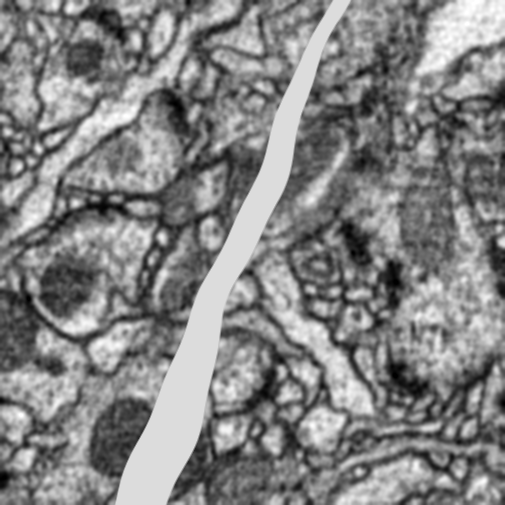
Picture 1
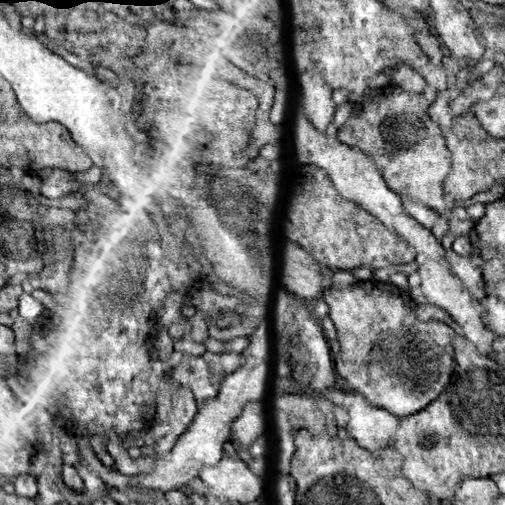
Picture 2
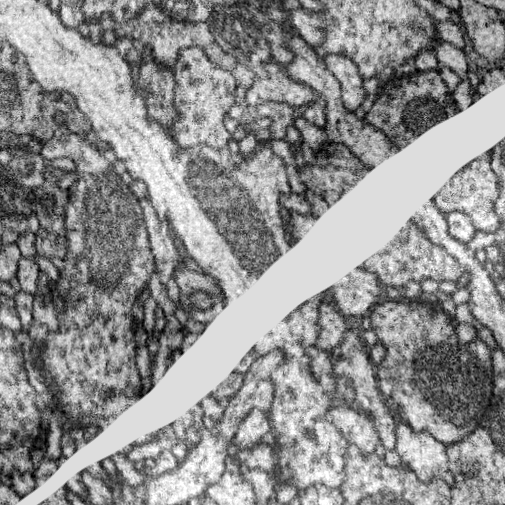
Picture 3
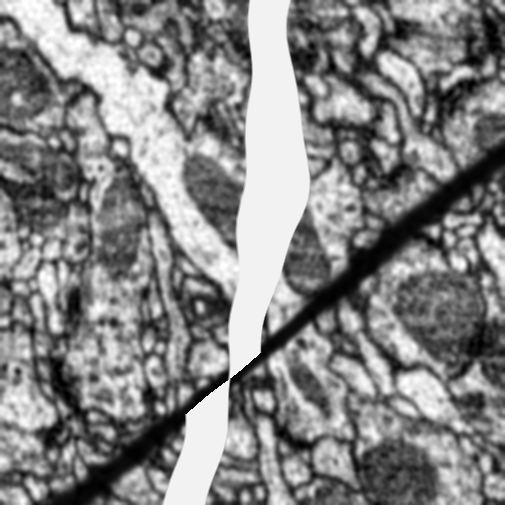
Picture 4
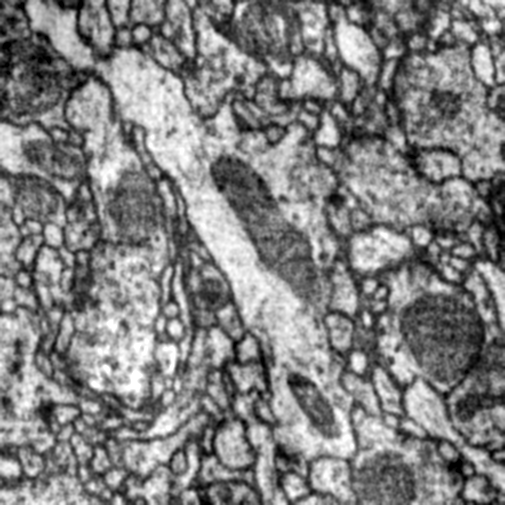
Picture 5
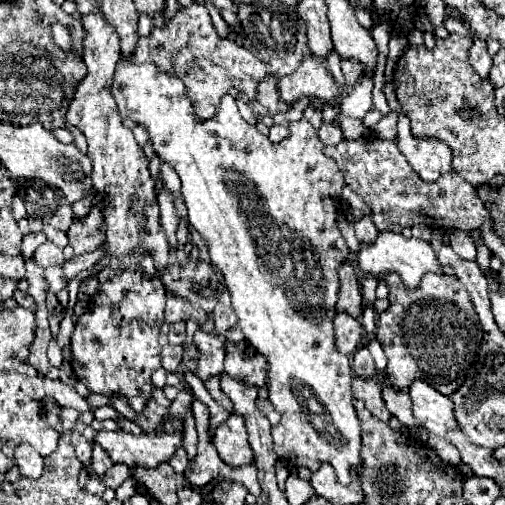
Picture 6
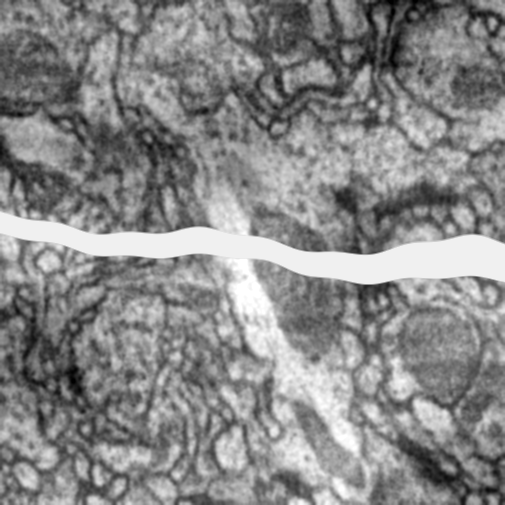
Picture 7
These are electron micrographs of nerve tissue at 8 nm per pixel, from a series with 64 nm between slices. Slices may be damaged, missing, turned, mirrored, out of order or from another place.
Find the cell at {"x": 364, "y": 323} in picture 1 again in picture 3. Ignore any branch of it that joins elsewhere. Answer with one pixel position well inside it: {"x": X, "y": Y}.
{"x": 212, "y": 412}

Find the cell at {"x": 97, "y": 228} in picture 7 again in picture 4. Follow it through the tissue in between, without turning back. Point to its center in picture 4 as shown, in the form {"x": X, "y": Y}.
{"x": 79, "y": 239}

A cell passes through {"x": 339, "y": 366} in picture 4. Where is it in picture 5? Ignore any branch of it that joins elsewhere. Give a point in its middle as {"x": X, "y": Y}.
{"x": 362, "y": 389}

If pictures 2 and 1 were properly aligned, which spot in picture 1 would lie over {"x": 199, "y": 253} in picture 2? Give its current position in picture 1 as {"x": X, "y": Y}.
{"x": 350, "y": 198}

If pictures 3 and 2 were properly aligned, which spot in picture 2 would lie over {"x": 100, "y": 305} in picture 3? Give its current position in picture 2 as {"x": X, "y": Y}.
{"x": 112, "y": 319}

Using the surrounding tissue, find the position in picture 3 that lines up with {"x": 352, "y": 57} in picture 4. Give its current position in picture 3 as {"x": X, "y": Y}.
{"x": 300, "y": 55}

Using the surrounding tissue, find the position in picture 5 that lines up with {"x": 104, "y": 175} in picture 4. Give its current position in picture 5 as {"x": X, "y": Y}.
{"x": 111, "y": 166}

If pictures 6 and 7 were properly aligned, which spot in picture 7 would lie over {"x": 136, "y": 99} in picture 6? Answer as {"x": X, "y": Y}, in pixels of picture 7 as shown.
{"x": 136, "y": 88}

